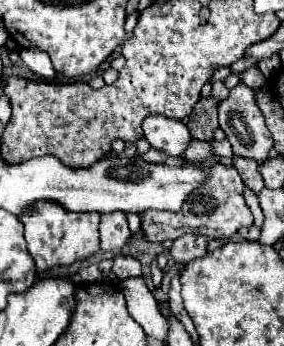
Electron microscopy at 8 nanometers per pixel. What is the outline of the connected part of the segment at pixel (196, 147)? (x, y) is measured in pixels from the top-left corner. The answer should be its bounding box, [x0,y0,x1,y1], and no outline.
[184,139,210,159]

